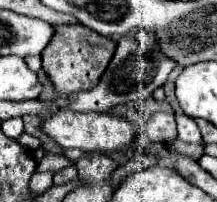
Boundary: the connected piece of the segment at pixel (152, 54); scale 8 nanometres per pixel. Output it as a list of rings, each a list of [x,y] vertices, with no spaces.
[[[152,33],[124,35],[118,41],[116,53],[114,53],[108,69],[104,71],[100,83],[96,87],[92,87],[90,91],[82,91],[82,93],[74,95],[66,109],[70,109],[70,111],[100,111],[100,113],[108,113],[116,105],[144,101],[146,97],[150,97],[154,93],[154,89],[164,85],[166,77],[170,75],[170,71],[174,67],[176,65],[174,65],[172,59],[162,57],[160,49],[154,43]]]

